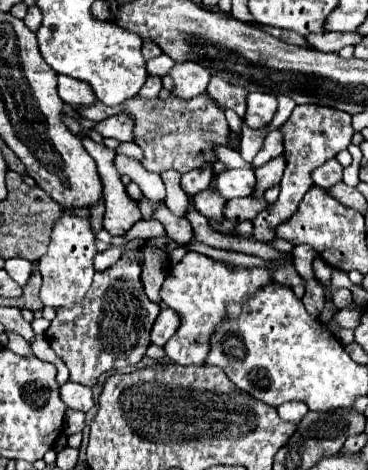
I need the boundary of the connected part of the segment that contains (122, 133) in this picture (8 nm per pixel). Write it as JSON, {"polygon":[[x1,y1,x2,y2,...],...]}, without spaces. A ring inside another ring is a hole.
{"polygon":[[118,112,94,124,94,130,100,132,104,138,116,138,120,142,134,142,134,122,126,112]]}

